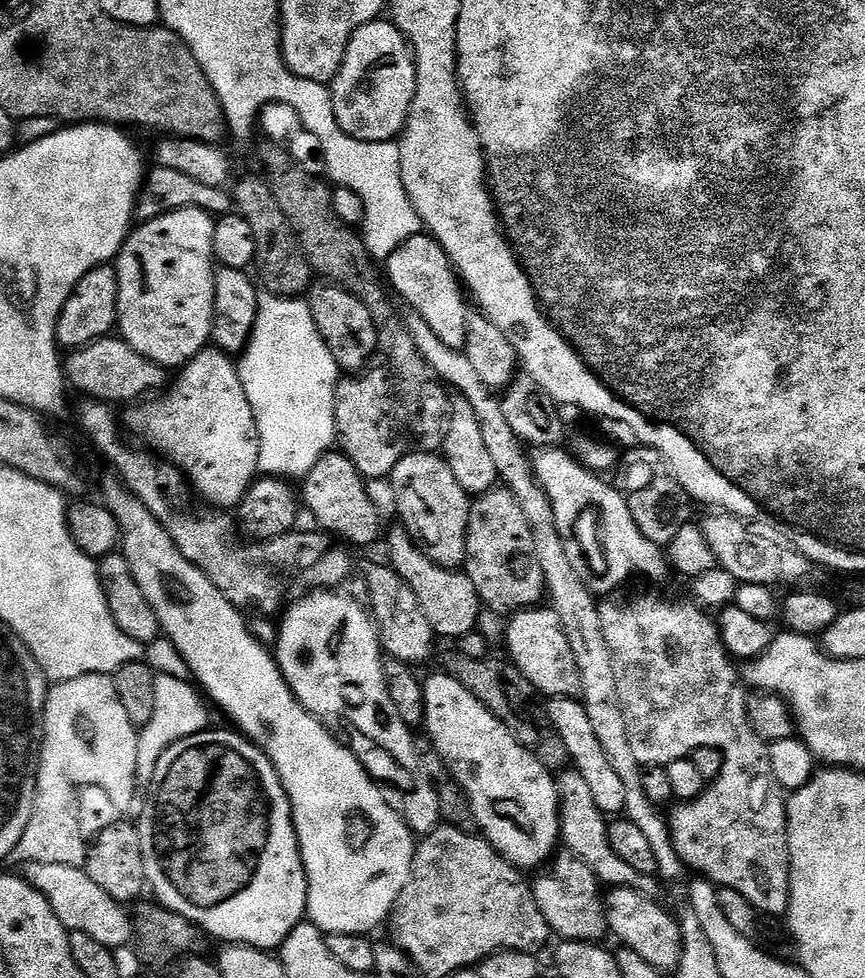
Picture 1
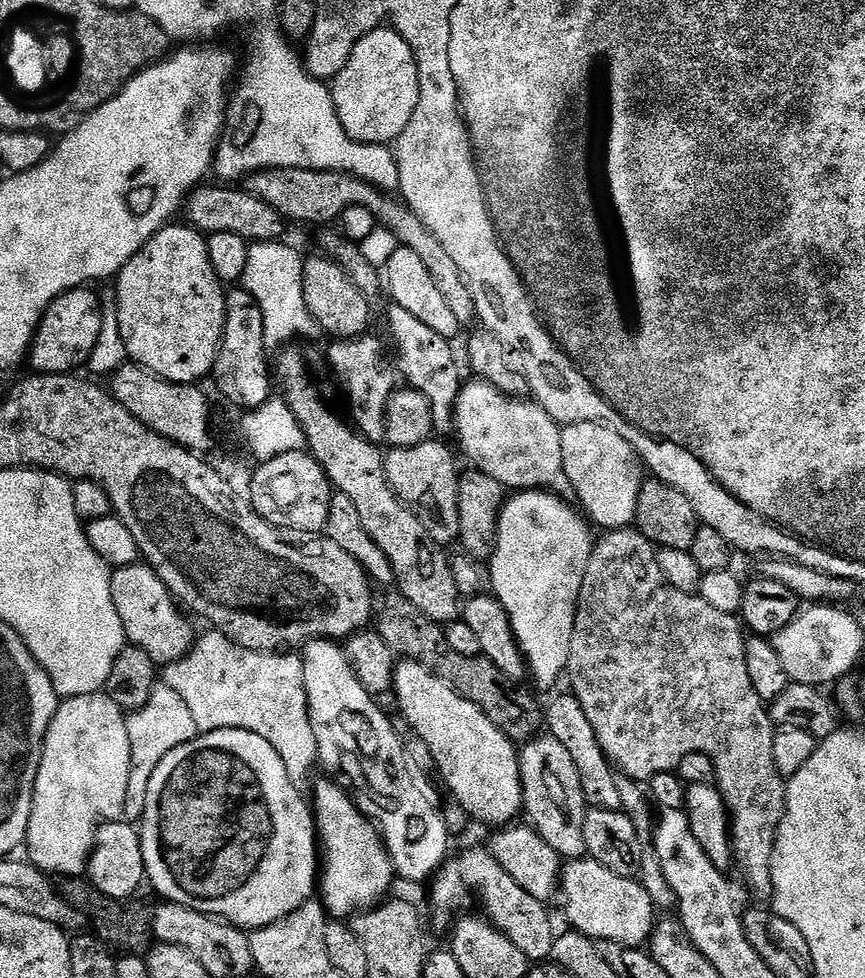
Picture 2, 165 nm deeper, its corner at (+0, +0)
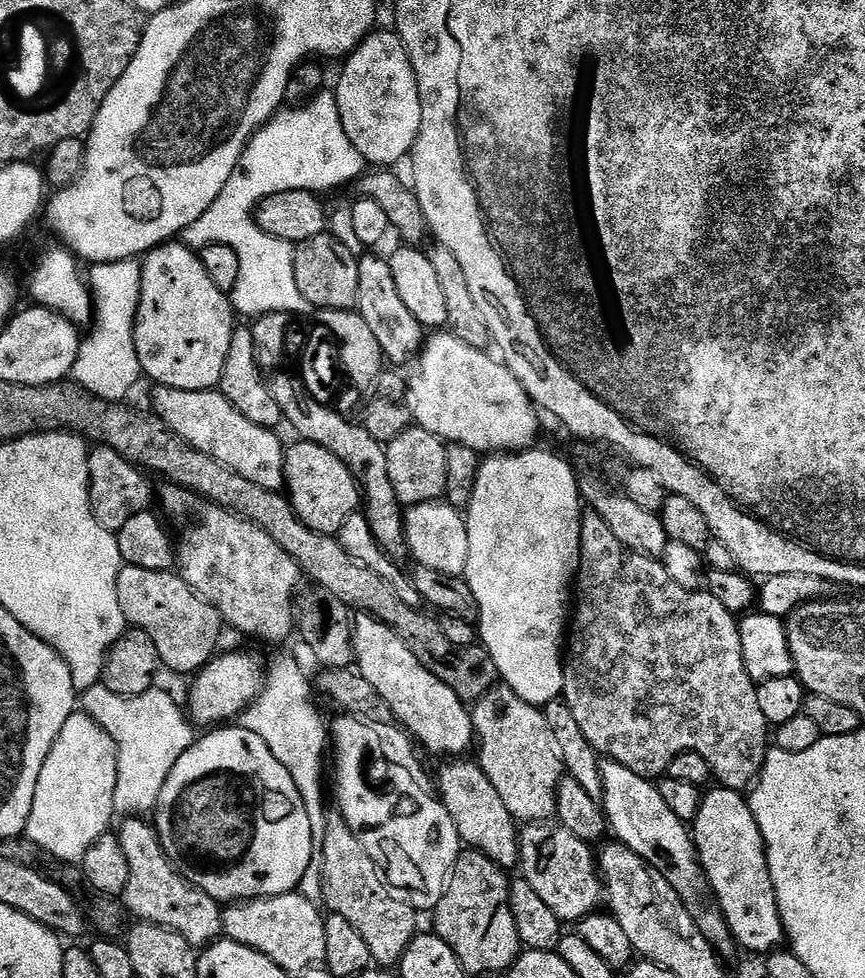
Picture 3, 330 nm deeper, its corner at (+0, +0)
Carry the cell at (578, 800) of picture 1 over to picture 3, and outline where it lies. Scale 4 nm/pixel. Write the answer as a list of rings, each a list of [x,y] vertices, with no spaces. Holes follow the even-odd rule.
[[[507,686],[492,688],[482,699],[471,705],[470,713],[474,744],[477,749],[480,747],[480,769],[486,774],[486,778],[490,778],[490,782],[494,782],[494,790],[498,790],[498,798],[502,798],[506,810],[510,810],[512,817],[524,824],[551,821],[556,814],[556,791],[565,771],[547,715],[537,705],[522,702],[522,698],[518,698],[514,690]]]

